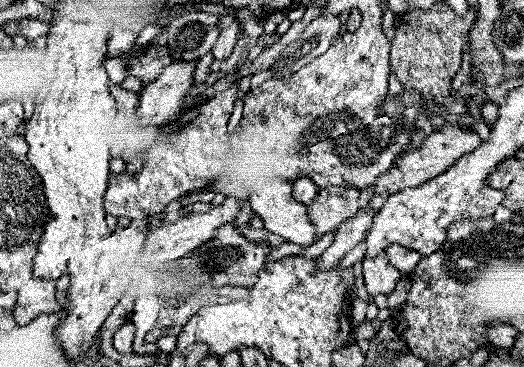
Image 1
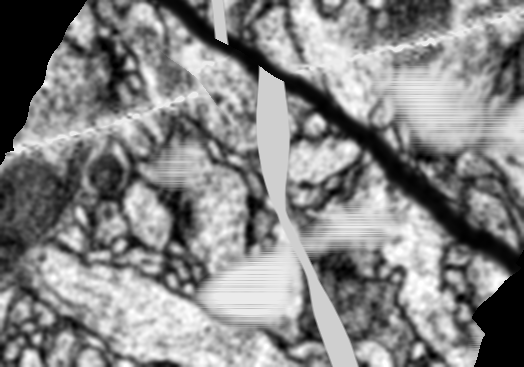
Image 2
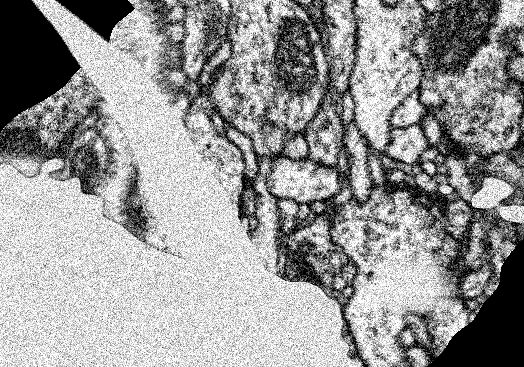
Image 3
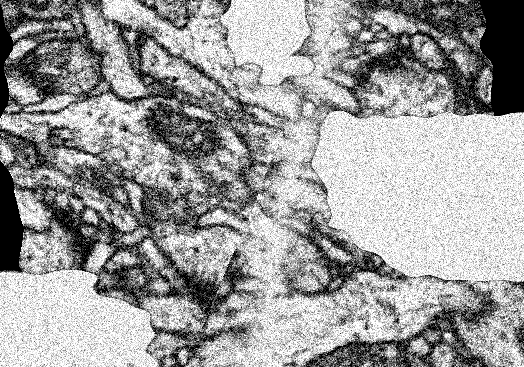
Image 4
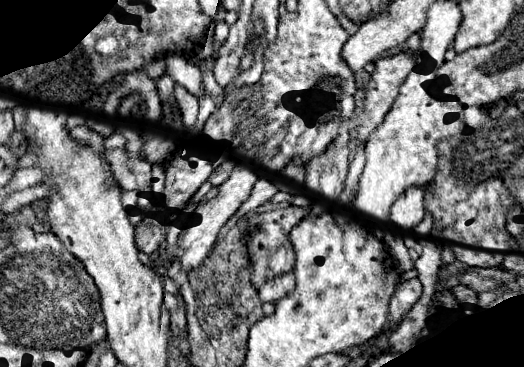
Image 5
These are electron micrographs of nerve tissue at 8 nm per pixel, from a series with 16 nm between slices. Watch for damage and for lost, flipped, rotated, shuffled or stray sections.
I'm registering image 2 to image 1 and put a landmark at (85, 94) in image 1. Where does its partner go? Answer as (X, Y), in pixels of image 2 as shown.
(107, 286)

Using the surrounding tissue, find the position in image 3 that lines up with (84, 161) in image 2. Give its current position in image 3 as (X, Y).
(71, 146)

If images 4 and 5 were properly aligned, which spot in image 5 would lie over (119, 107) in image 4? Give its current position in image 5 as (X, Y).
(332, 49)

